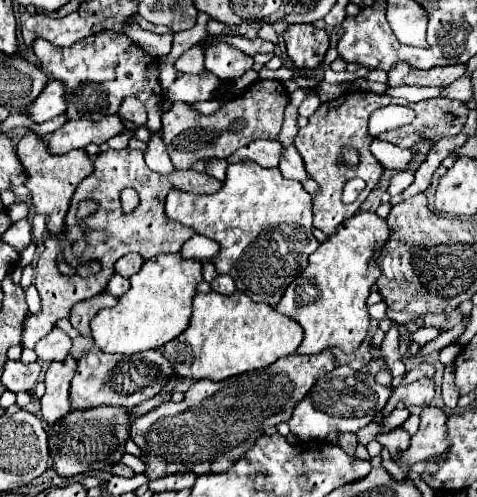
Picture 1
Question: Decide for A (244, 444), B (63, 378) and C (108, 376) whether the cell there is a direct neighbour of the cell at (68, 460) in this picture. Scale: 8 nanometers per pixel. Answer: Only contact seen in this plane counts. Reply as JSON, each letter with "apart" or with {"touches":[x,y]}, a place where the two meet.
{"A":{"touches":[128,430]},"B":{"touches":[58,421]},"C":{"touches":[101,405]}}

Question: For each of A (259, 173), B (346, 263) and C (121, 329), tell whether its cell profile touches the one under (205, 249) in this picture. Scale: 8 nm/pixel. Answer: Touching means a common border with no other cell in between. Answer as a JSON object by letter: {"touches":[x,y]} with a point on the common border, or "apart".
{"A":{"touches":[211,239]},"B":"apart","C":{"touches":[188,258]}}

